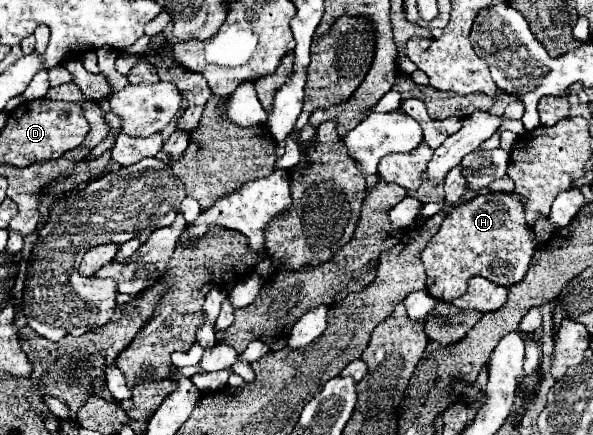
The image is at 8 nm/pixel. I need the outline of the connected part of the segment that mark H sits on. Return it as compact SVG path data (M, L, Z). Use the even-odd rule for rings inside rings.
M490 192L484 196L476 196L474 200L460 206L454 206L446 214L436 236L422 250L422 262L428 274L428 292L418 290L404 300L410 320L428 320L430 312L436 306L436 300L452 302L454 298L466 294L468 280L472 276L482 276L502 286L512 286L520 282L530 268L534 250L547 247L548 243L536 242L534 232L524 220L524 206L514 200L512 194Z

